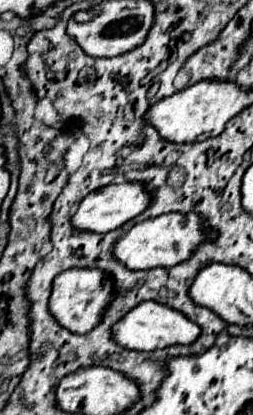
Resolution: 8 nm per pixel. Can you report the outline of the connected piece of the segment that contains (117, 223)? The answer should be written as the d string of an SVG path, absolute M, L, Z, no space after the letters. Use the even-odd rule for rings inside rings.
M122 181L112 183L104 189L92 191L84 201L78 205L76 213L72 215L72 225L82 231L94 231L94 233L108 233L112 229L122 227L126 221L138 217L144 209L150 207L154 195L148 191L148 187L140 181Z

